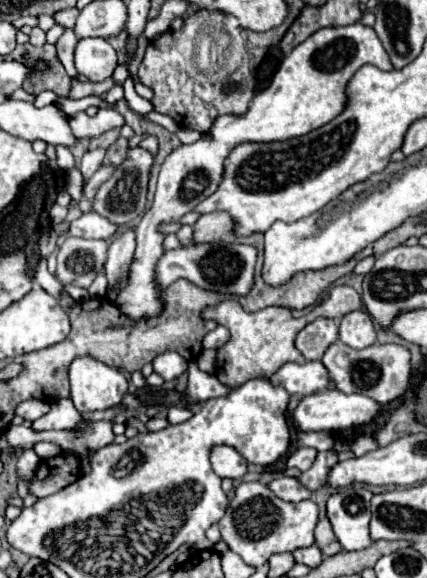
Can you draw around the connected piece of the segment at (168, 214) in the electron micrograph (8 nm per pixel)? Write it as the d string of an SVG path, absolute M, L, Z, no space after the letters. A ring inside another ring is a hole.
M360 22L338 28L322 28L298 44L282 60L270 86L252 98L252 104L244 116L218 116L202 140L182 144L166 156L158 174L158 188L152 208L144 214L136 228L136 254L130 270L130 284L116 298L116 304L126 316L140 320L144 316L162 314L160 288L154 284L154 266L164 254L164 234L158 232L160 222L178 222L186 212L192 212L198 202L216 192L224 178L224 160L236 144L282 142L298 138L336 118L346 106L348 80L364 64L376 64L382 70L392 70L390 58L374 28Z

